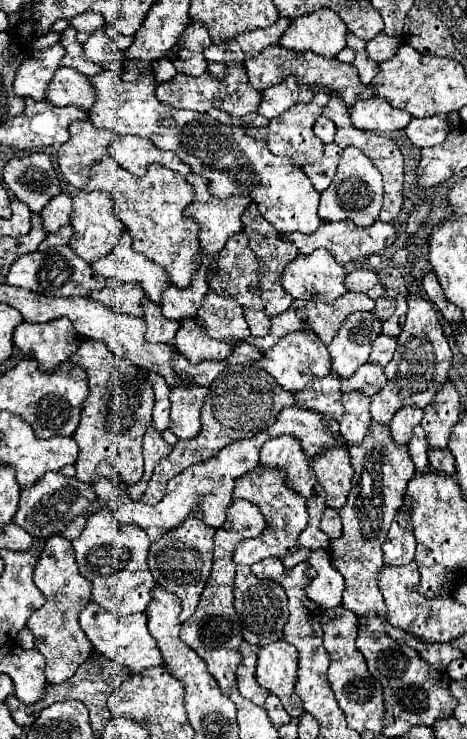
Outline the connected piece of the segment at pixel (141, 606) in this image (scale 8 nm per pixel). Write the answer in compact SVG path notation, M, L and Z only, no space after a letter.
M98 510L96 514L92 514L88 518L86 528L82 530L82 534L72 542L74 552L76 552L76 562L80 568L80 574L92 582L92 602L96 602L98 606L102 606L104 610L112 612L112 614L138 614L144 612L148 602L150 602L150 592L156 588L156 582L148 570L146 564L146 556L148 556L148 548L150 548L150 540L148 534L144 530L140 530L138 526L124 526L120 524L112 514L108 514L108 510Z

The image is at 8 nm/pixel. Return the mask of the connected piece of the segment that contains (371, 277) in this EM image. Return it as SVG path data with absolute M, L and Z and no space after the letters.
M354 270L344 280L346 290L350 292L364 292L372 300L376 300L380 294L384 294L384 286L380 286L376 272L372 270Z

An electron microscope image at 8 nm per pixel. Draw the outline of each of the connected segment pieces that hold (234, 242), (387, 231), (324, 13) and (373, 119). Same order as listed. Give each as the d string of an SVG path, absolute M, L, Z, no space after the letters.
M236 232L236 234L232 234L232 238L228 238L226 246L220 250L218 260L216 260L216 274L212 274L212 280L208 284L216 294L230 296L240 304L252 336L268 334L270 320L264 316L264 306L260 302L260 292L258 292L260 284L256 278L256 258L254 258L252 250L248 248L248 236L244 232Z
M340 220L340 222L322 222L320 228L312 234L300 234L300 232L290 232L290 234L282 234L284 240L296 244L298 252L308 256L312 254L316 248L326 248L334 260L338 264L346 264L346 262L352 262L352 260L358 260L360 256L370 256L370 254L376 254L388 246L394 244L396 240L396 228L392 224L384 224L384 222L374 222L372 226L368 228L356 228L354 222L348 222L348 220Z
M318 10L300 18L294 18L284 32L280 44L296 52L314 52L324 58L336 58L346 48L348 30L332 10Z
M368 98L356 102L350 110L352 124L360 130L376 130L376 132L394 132L402 130L410 124L412 116L404 110L392 108L388 100L382 98Z

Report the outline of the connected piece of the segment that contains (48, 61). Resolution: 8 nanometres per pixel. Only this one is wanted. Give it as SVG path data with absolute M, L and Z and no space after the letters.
M56 42L48 48L42 48L42 50L26 52L24 62L16 70L14 92L22 98L30 96L34 100L44 100L46 88L48 88L54 72L58 70L64 54L66 54L66 50L60 42Z

